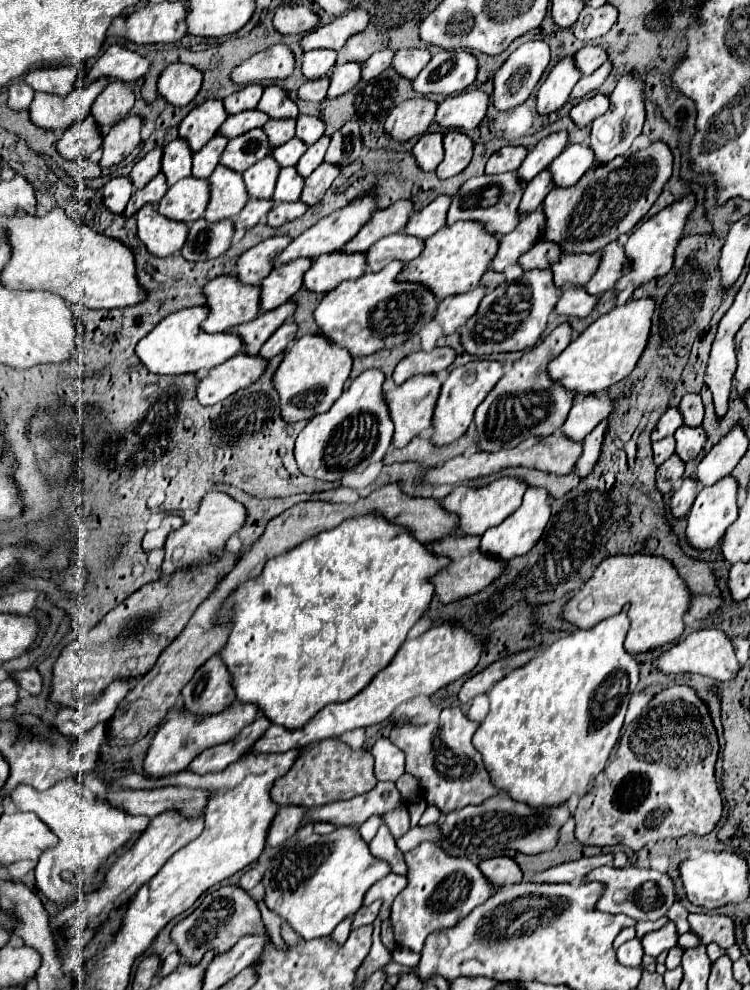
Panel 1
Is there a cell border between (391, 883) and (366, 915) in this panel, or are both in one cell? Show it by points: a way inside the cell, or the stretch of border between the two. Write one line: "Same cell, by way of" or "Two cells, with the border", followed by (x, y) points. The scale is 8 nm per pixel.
Two cells, with the border (362, 907), (370, 906), (373, 902), (376, 902), (377, 900), (381, 899), (384, 902), (384, 905), (382, 905), (382, 914)

